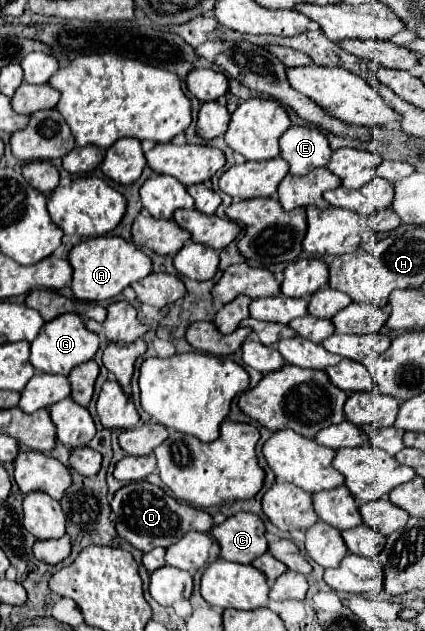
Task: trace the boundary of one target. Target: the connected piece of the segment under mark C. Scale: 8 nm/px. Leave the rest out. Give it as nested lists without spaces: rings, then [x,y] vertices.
[[[236,513],[212,529],[222,557],[236,563],[252,563],[268,549],[264,521],[254,513]]]

